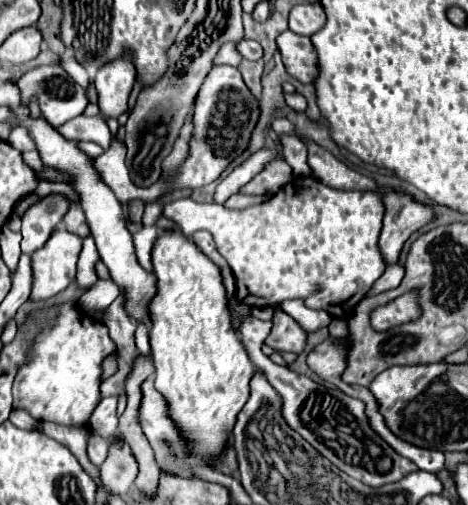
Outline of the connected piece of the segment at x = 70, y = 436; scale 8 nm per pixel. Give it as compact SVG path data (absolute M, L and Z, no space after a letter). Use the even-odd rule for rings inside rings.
M43 423L41 425L43 433L49 435L51 439L63 443L83 465L85 473L89 473L93 477L93 481L97 483L97 487L101 489L101 477L99 477L99 467L95 467L89 457L87 457L87 439L89 439L89 431L85 427L63 427L63 425L53 425L53 423Z

